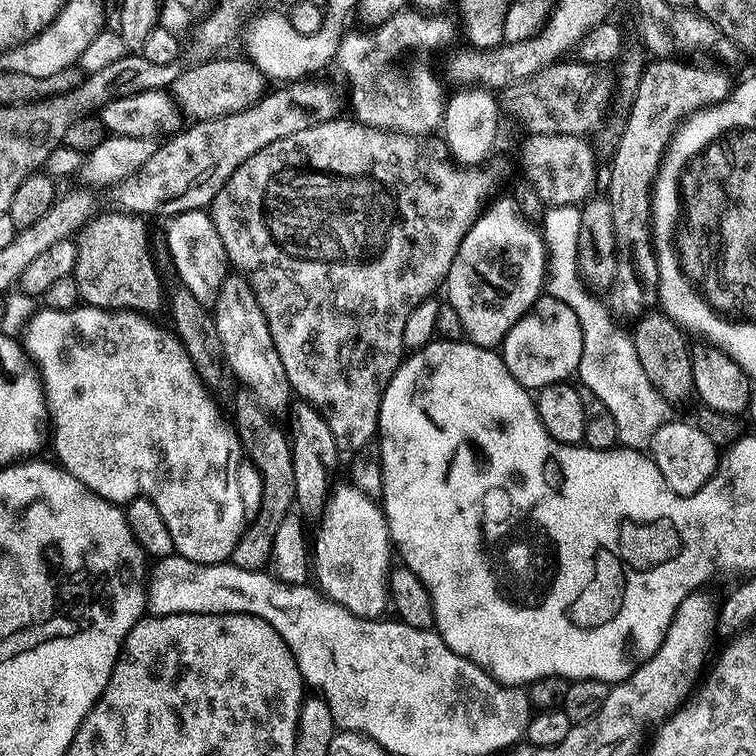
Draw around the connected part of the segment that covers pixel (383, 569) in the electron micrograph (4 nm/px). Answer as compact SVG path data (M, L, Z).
M346 482L338 485L337 488L335 485L331 489L318 519L320 519L320 529L316 532L316 545L314 542L310 548L310 564L314 569L314 580L320 592L333 603L350 610L350 614L355 616L361 616L367 620L383 617L390 604L388 573L394 564L392 561L394 545L383 507L367 492L357 488L354 483Z

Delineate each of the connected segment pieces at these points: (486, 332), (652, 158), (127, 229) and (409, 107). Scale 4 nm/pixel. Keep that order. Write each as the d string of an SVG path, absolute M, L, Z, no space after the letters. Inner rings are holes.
M505 194L481 211L462 238L448 271L446 303L458 310L471 343L495 349L540 299L547 274L548 250L541 229L520 212L511 195Z
M653 59L653 64L641 74L636 93L632 96L632 109L624 124L624 133L612 156L612 169L608 172L606 197L613 208L617 258L616 280L610 294L624 312L636 307L651 309L660 294L656 246L652 242L653 185L668 144L676 129L689 116L722 102L734 87L734 80L722 69L712 64L686 64L681 60Z
M119 210L112 211L112 214L108 214L106 216L97 215L95 218L88 221L88 223L84 226L83 230L79 233L78 236L78 262L76 263L76 270L74 273L74 279L76 285L78 286L78 290L80 291L81 301L87 307L90 308L107 308L109 310L127 310L129 312L143 312L145 314L153 314L152 312L156 312L160 308L160 303L165 303L166 294L164 298L164 284L160 281L160 272L156 269L156 260L152 257L152 248L148 245L148 228L143 219L139 216L134 216L131 214L123 213Z
M405 10L375 25L370 32L345 31L338 49L338 64L352 76L352 108L355 119L367 128L381 132L403 133L405 136L427 137L441 127L444 119L446 93L438 73L432 69L432 55L440 52L452 40L452 24L444 14L425 14L420 10Z

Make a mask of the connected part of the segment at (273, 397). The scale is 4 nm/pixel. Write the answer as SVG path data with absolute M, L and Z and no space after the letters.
M232 272L225 277L218 298L212 305L212 315L231 375L244 380L242 382L252 389L265 408L287 409L293 391L286 378L286 366L282 366L282 358L278 358L274 338L270 338L270 326L246 276Z

